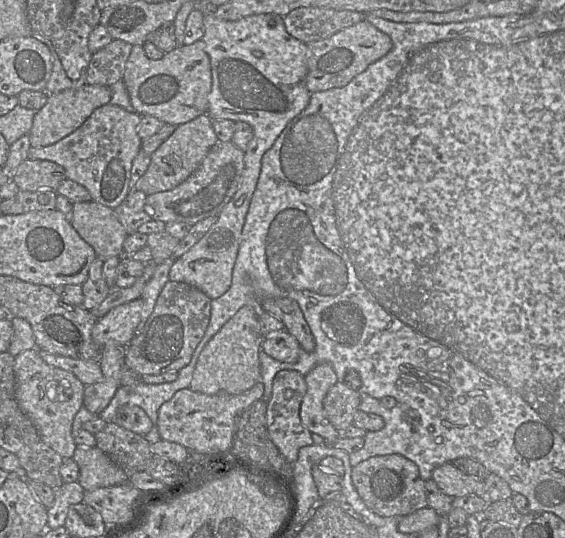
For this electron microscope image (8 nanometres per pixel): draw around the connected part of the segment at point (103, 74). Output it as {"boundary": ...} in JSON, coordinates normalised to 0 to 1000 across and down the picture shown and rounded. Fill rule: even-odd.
{"boundary":[[[200,72],[195,82],[163,100],[152,156],[195,162],[216,149],[234,89],[227,78]]]}

